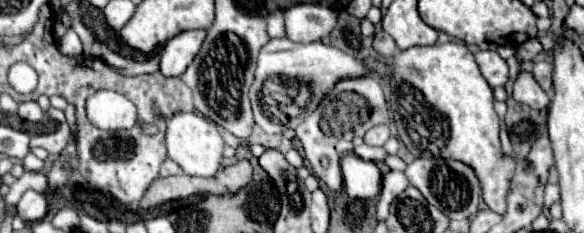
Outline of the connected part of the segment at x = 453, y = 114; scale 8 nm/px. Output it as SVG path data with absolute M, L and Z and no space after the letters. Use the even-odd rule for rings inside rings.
M447 41L447 43L435 43L429 47L411 47L405 51L399 51L391 59L391 97L389 97L389 109L393 111L393 119L399 129L399 137L405 143L405 147L415 157L443 157L443 159L459 159L463 163L469 163L477 171L477 177L481 179L483 199L489 205L491 211L503 213L507 205L507 191L509 191L509 179L515 171L513 157L501 155L499 145L499 117L493 109L493 93L491 87L485 83L473 53L469 47L461 41Z

